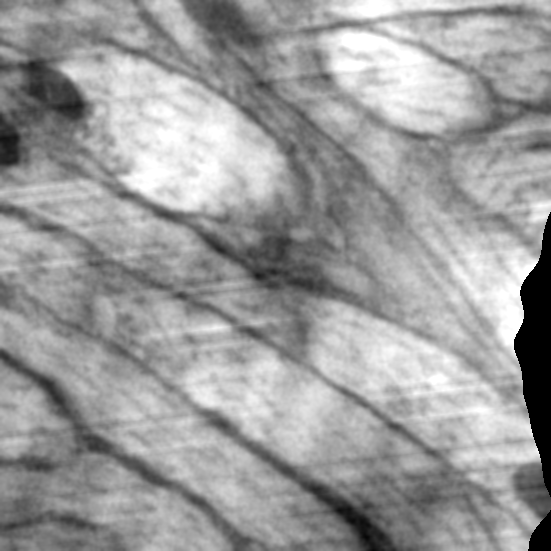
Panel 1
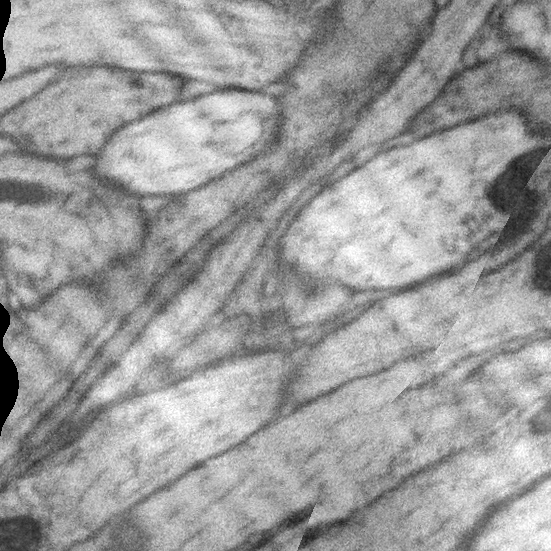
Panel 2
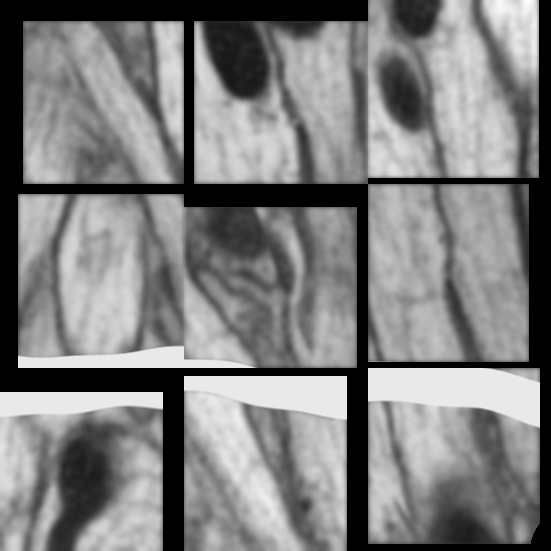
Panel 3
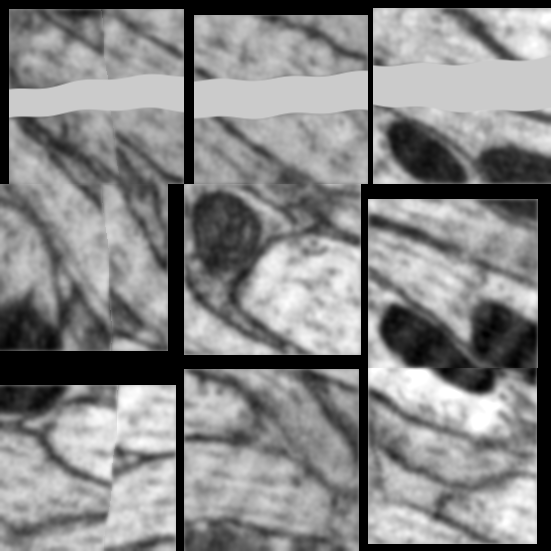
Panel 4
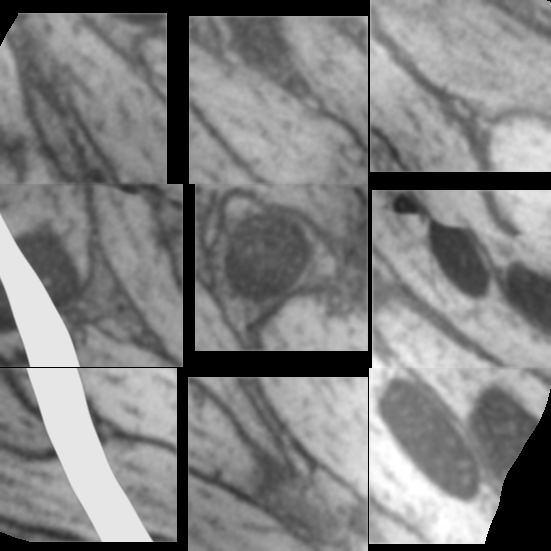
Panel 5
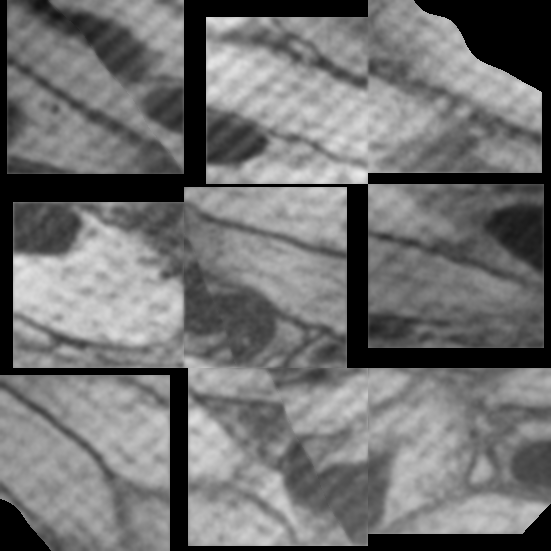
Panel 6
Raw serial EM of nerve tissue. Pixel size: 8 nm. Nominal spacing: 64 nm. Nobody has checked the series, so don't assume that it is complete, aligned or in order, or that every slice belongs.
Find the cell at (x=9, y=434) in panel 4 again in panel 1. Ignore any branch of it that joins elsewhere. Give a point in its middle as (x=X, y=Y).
(x=519, y=61)

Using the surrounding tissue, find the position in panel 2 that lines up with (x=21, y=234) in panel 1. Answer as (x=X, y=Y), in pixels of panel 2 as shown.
(x=525, y=358)

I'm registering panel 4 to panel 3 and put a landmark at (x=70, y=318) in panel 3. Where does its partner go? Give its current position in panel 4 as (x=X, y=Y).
(x=83, y=467)

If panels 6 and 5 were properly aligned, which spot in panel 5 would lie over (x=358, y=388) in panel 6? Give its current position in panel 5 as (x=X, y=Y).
(x=135, y=214)

